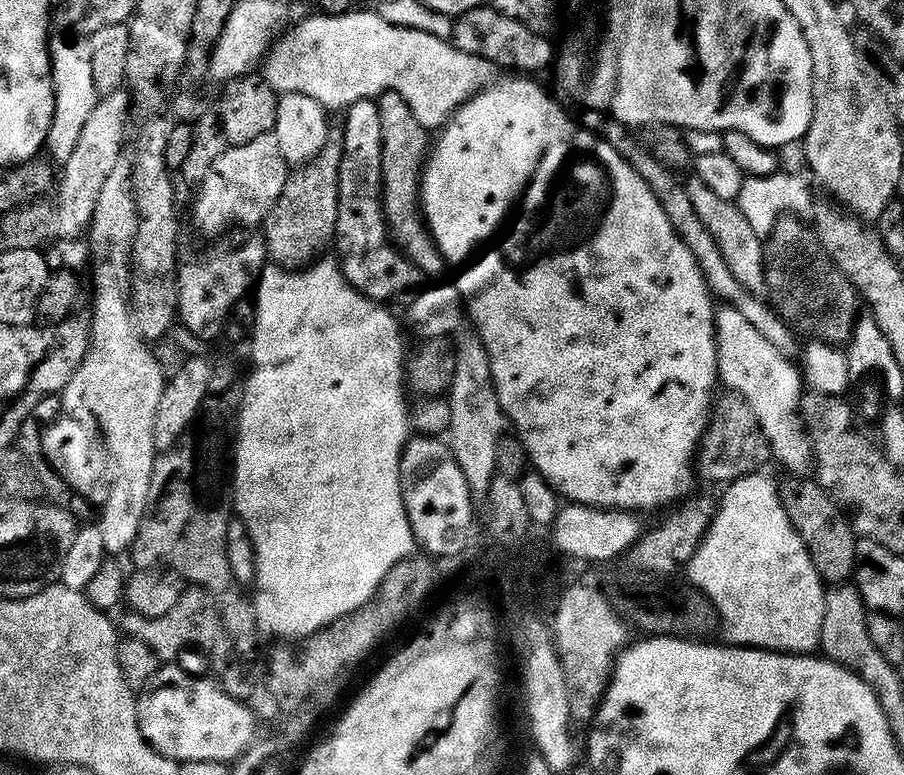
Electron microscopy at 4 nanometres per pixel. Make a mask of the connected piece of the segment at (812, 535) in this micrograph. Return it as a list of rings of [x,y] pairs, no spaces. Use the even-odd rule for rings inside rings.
[[[788,478],[780,487],[780,500],[796,532],[803,538],[820,577],[836,586],[849,581],[855,573],[856,535],[840,506],[833,502],[819,483],[806,478]]]

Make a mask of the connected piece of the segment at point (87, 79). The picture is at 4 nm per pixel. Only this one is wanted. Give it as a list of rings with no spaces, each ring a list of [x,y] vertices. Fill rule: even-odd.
[[[68,34],[51,41],[50,63],[52,65],[52,85],[56,91],[56,109],[52,119],[52,128],[46,141],[47,151],[52,151],[51,159],[63,162],[74,154],[74,146],[78,146],[78,138],[82,138],[82,126],[86,126],[86,118],[94,110],[97,102],[94,86],[94,62],[92,61],[92,45],[87,39],[73,38]]]

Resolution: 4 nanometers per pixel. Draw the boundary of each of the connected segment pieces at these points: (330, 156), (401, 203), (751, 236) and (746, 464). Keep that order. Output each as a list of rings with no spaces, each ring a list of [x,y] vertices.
[[[329,135],[325,146],[303,166],[297,167],[288,177],[275,204],[263,217],[262,240],[273,261],[284,266],[309,265],[323,250],[333,243],[336,223],[340,213],[340,162],[342,140],[339,135]]]
[[[387,90],[378,97],[382,122],[382,152],[380,154],[380,182],[384,222],[388,225],[390,240],[404,257],[420,272],[421,277],[440,276],[446,272],[444,256],[436,248],[428,231],[418,203],[420,174],[430,147],[429,133],[414,118],[408,103],[397,92]]]
[[[699,178],[687,181],[686,187],[694,210],[698,210],[698,218],[702,218],[702,226],[706,226],[706,230],[710,230],[718,242],[718,250],[722,250],[722,258],[726,258],[730,274],[734,274],[734,278],[738,278],[738,282],[742,282],[748,292],[763,293],[766,288],[766,244],[754,232],[739,205],[726,198],[718,198],[718,194],[714,194],[714,190],[710,190],[710,186],[706,186],[706,182]]]
[[[733,400],[709,425],[697,453],[696,472],[712,484],[727,486],[744,477],[757,475],[766,463],[771,463],[771,450],[763,433],[756,430],[755,416],[747,404]]]

